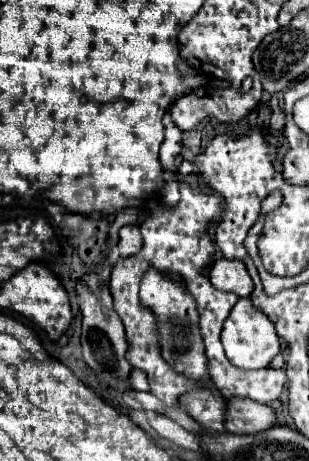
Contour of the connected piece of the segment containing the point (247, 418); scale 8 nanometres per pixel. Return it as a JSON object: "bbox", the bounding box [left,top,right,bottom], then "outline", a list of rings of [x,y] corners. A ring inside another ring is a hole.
{"bbox":[225,398,277,434],"outline":[[[229,398],[225,428],[231,434],[257,434],[275,428],[277,424],[277,412],[271,406],[243,398]]]}

